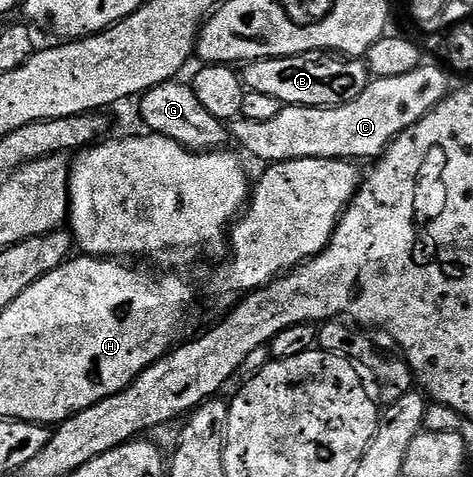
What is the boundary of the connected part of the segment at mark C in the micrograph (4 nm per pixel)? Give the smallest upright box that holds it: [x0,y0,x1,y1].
[232,64,452,164]

